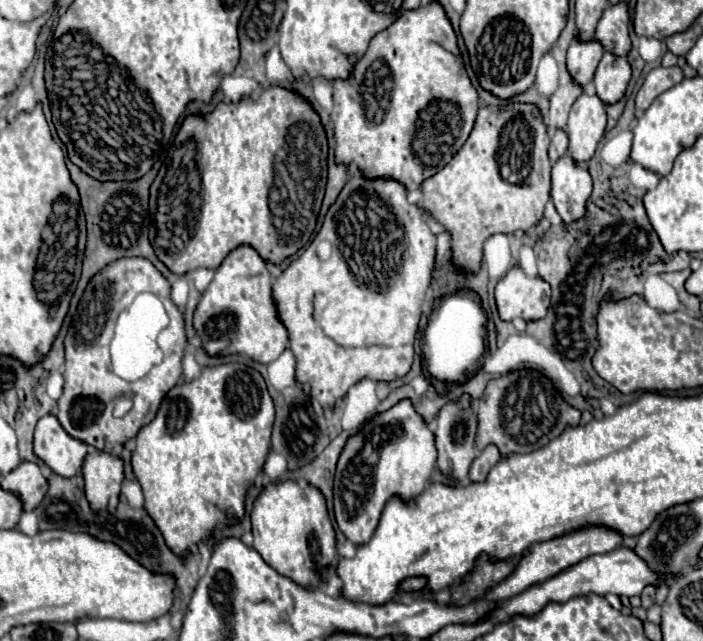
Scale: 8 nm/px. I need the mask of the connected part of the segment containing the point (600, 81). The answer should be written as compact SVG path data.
M606 50L594 72L596 94L606 104L618 102L626 92L630 76L632 76L632 68L630 68L630 62L626 60L626 56L616 56Z

